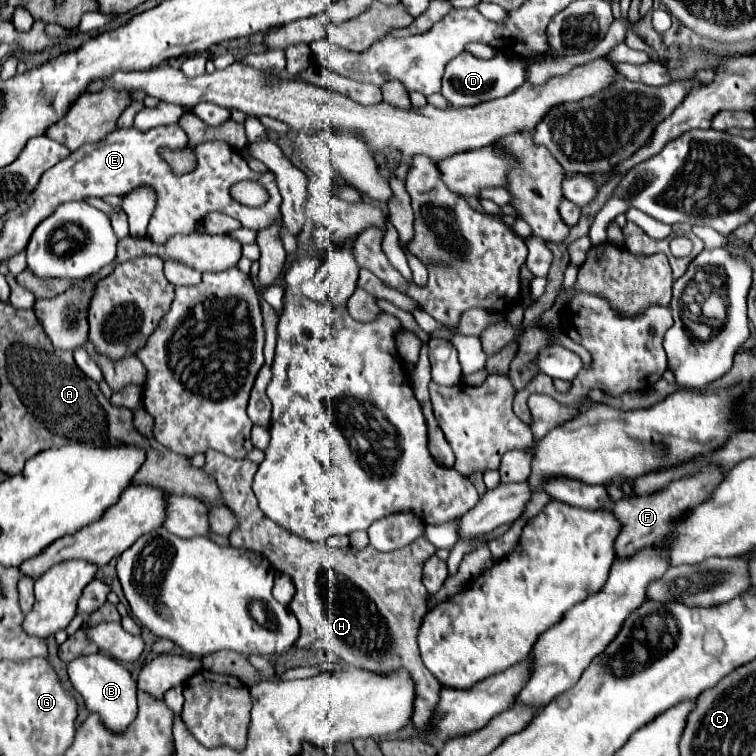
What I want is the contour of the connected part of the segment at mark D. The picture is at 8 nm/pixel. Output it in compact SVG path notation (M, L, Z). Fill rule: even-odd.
M462 52L458 58L454 58L448 64L448 70L442 78L442 96L448 100L448 104L455 108L476 106L480 102L488 102L492 98L506 96L522 86L526 80L526 68L524 64L512 56L512 54L496 54L492 60L478 60L472 58L472 54Z

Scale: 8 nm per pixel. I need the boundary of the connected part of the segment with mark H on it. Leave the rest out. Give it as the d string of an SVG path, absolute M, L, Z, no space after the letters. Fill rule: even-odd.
M208 450L204 472L216 478L226 506L240 522L230 536L230 544L266 556L278 572L292 578L296 594L290 602L290 610L300 622L300 638L294 646L304 650L332 650L348 664L374 672L396 670L396 666L408 668L416 682L416 710L412 724L422 732L428 732L442 684L422 664L416 636L426 614L428 598L422 584L422 568L436 548L426 538L418 538L410 546L394 552L378 552L372 546L366 546L364 550L352 546L334 550L320 542L308 542L296 538L296 534L288 534L282 526L276 526L256 506L256 496L252 494L252 474L256 474L256 464L246 458L234 460L216 450Z

